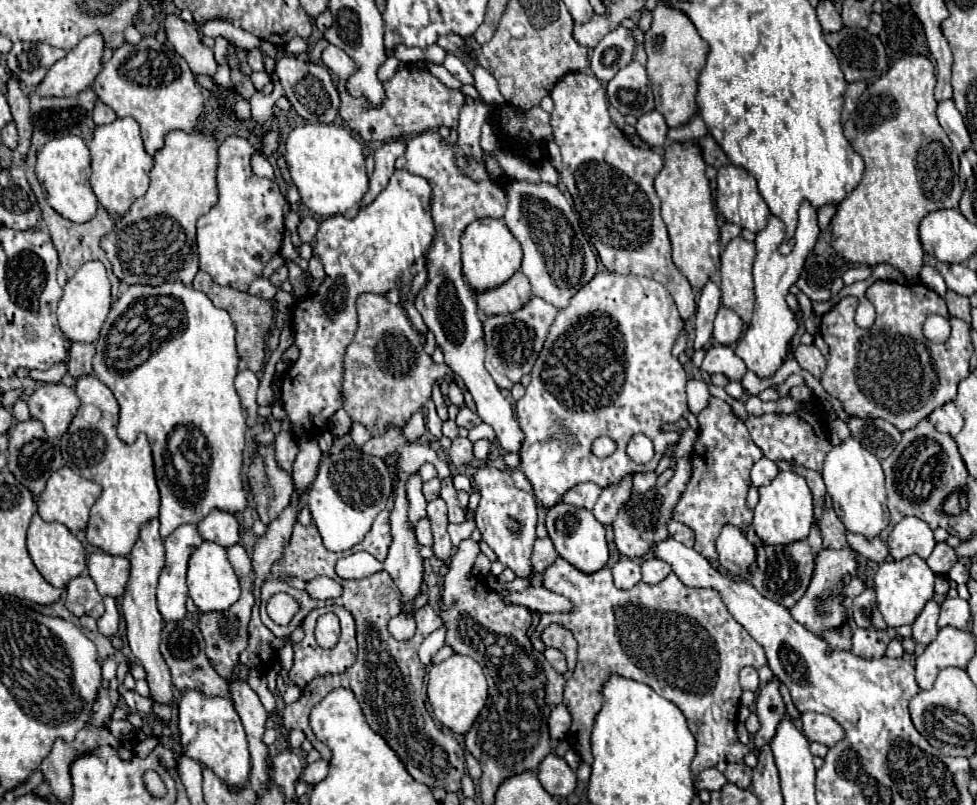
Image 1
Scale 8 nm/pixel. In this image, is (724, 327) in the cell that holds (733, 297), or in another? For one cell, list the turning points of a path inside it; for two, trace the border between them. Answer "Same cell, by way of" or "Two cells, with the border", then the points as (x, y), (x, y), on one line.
Two cells, with the border (722, 305), (726, 306), (727, 308), (730, 308), (731, 310), (734, 310), (741, 317), (741, 320), (747, 326)

